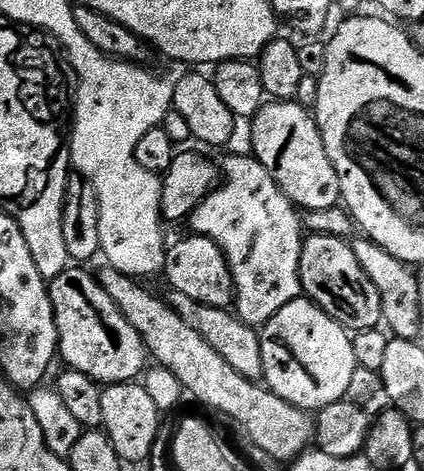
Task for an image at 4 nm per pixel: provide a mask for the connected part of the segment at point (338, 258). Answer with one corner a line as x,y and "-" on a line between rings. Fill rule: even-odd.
328,233
307,236
300,255
300,283
303,294
348,331
376,329
383,324
380,291
364,275
364,267
360,267
360,259
356,259
349,240

